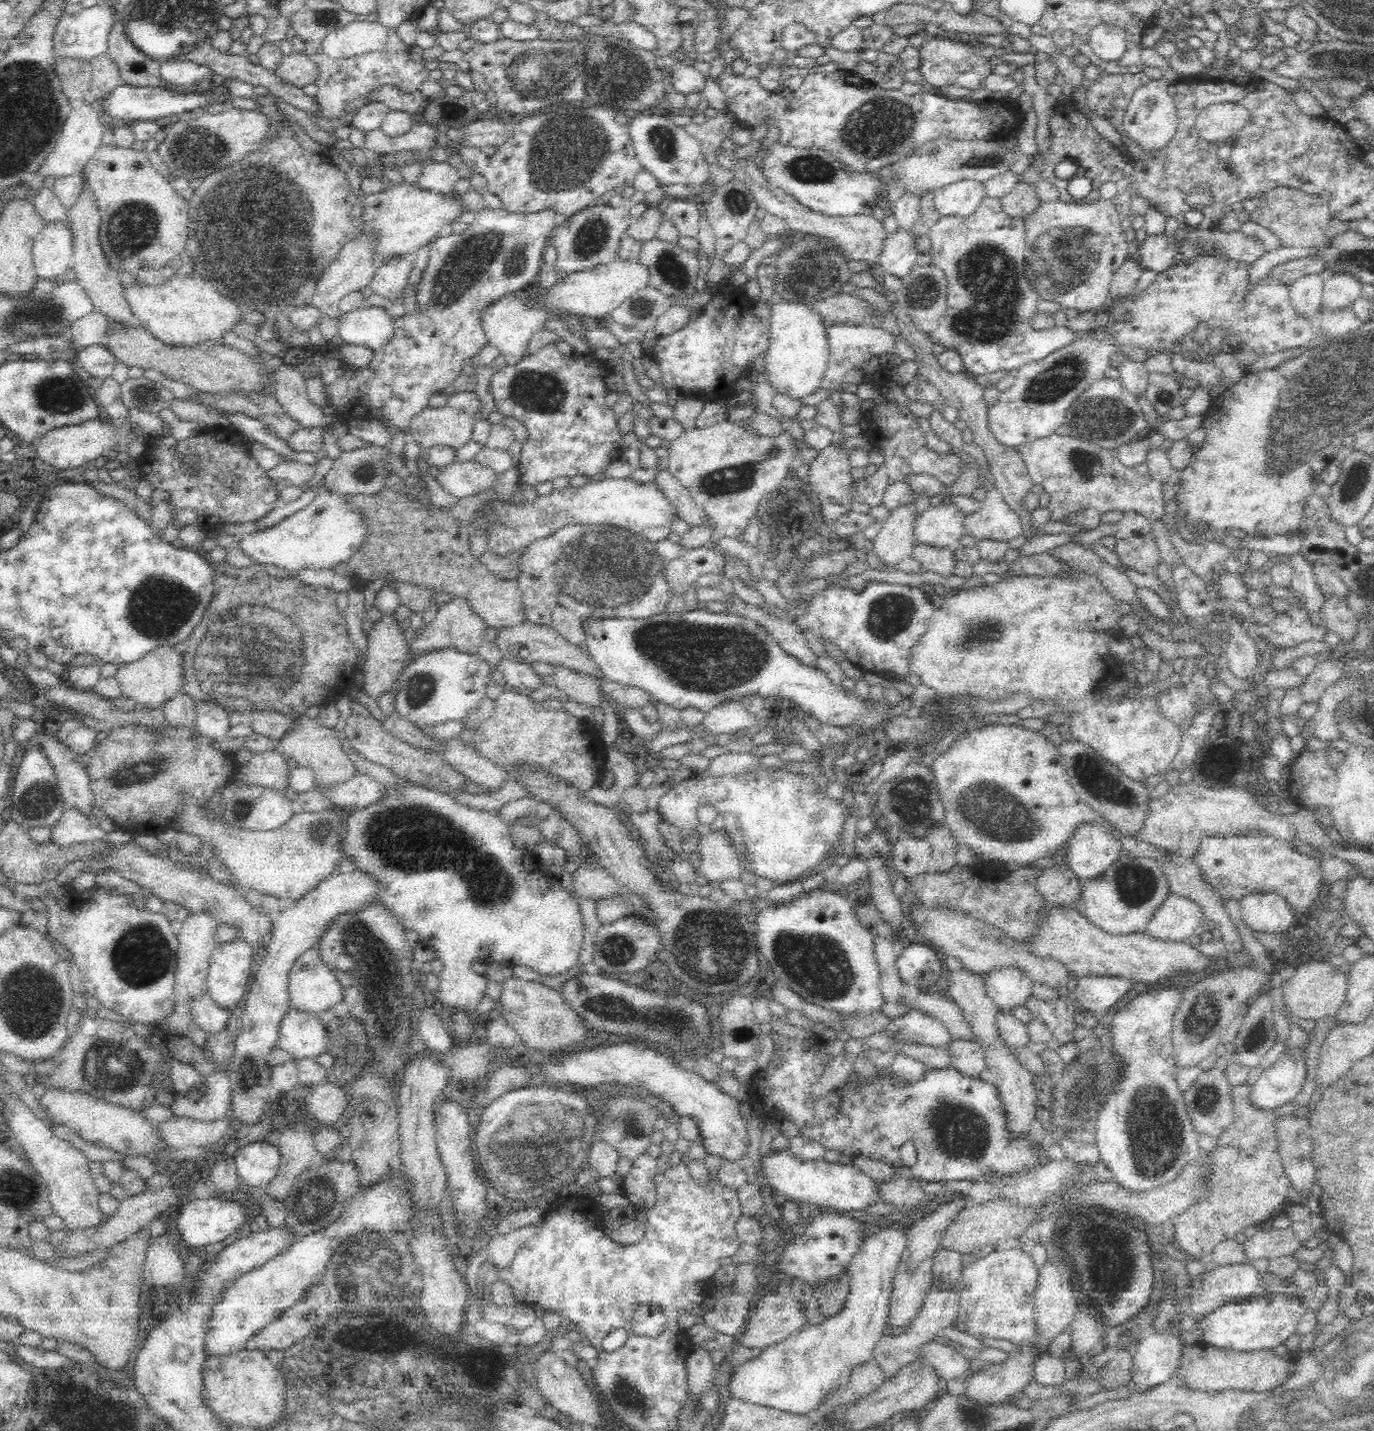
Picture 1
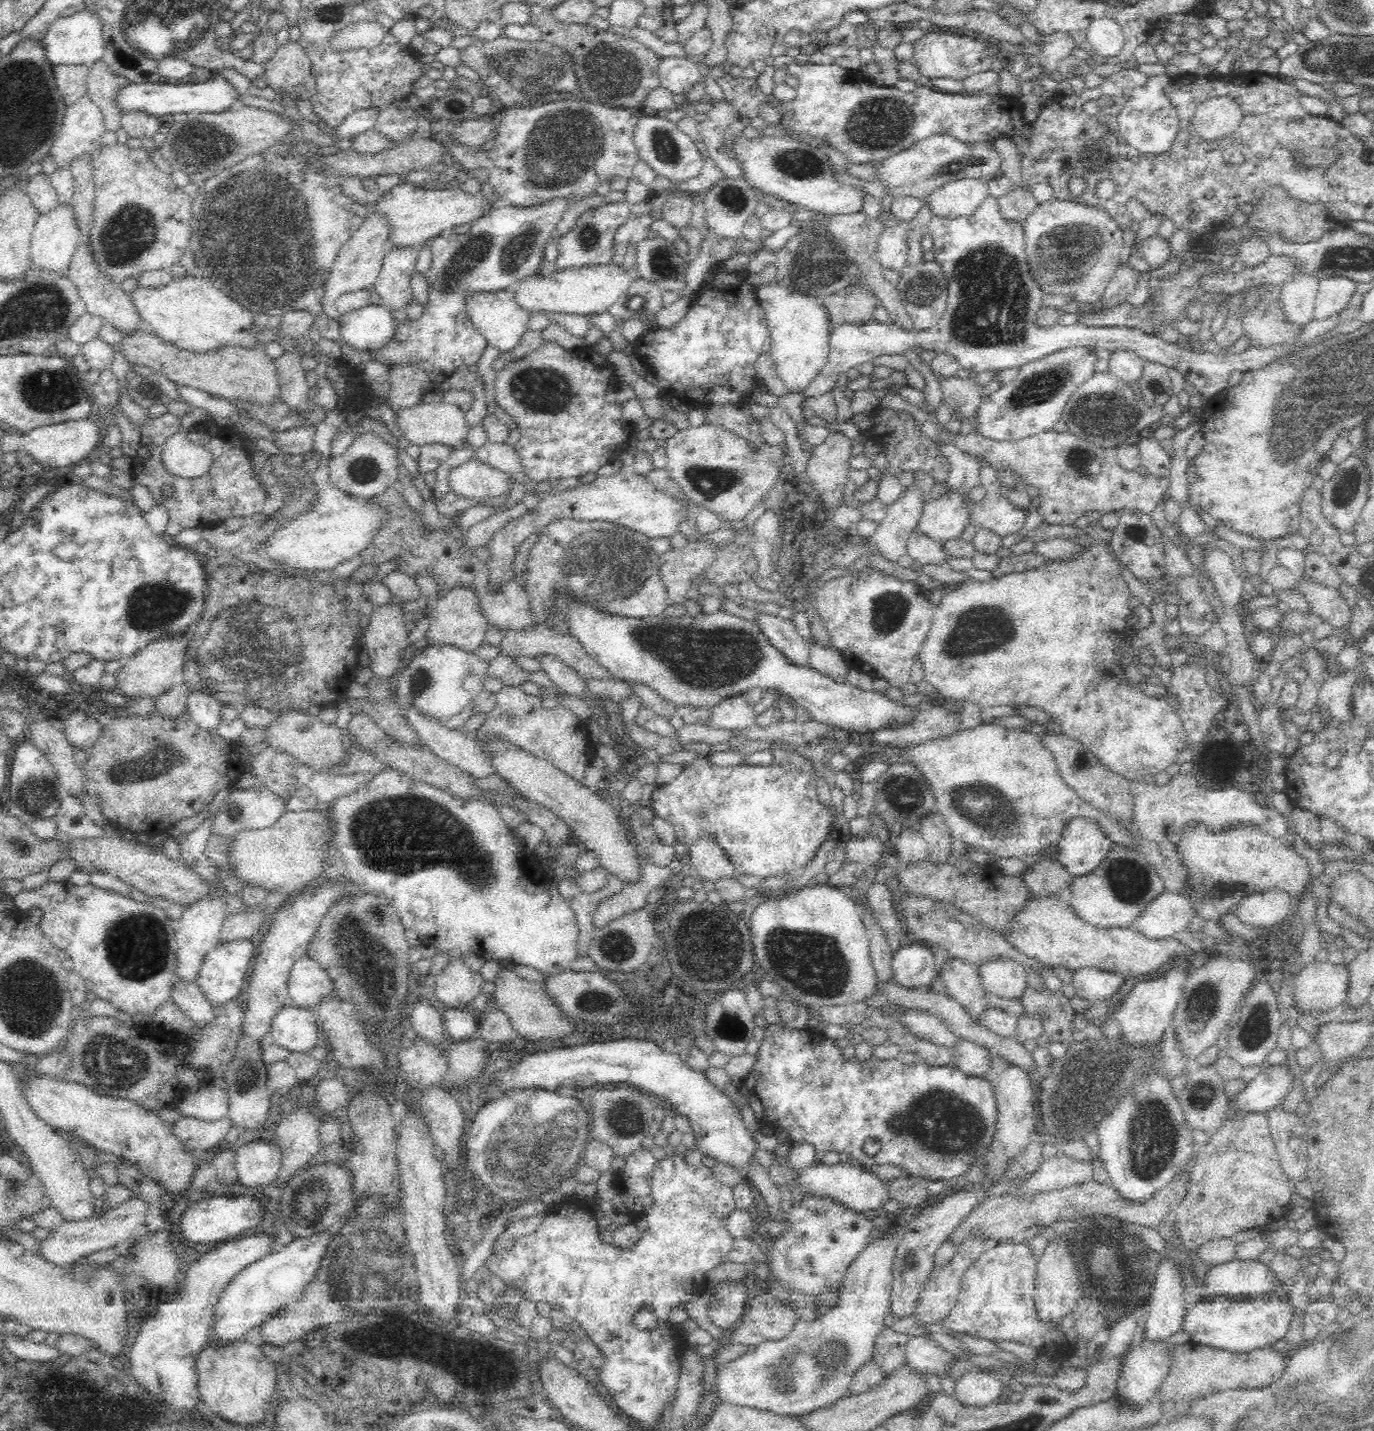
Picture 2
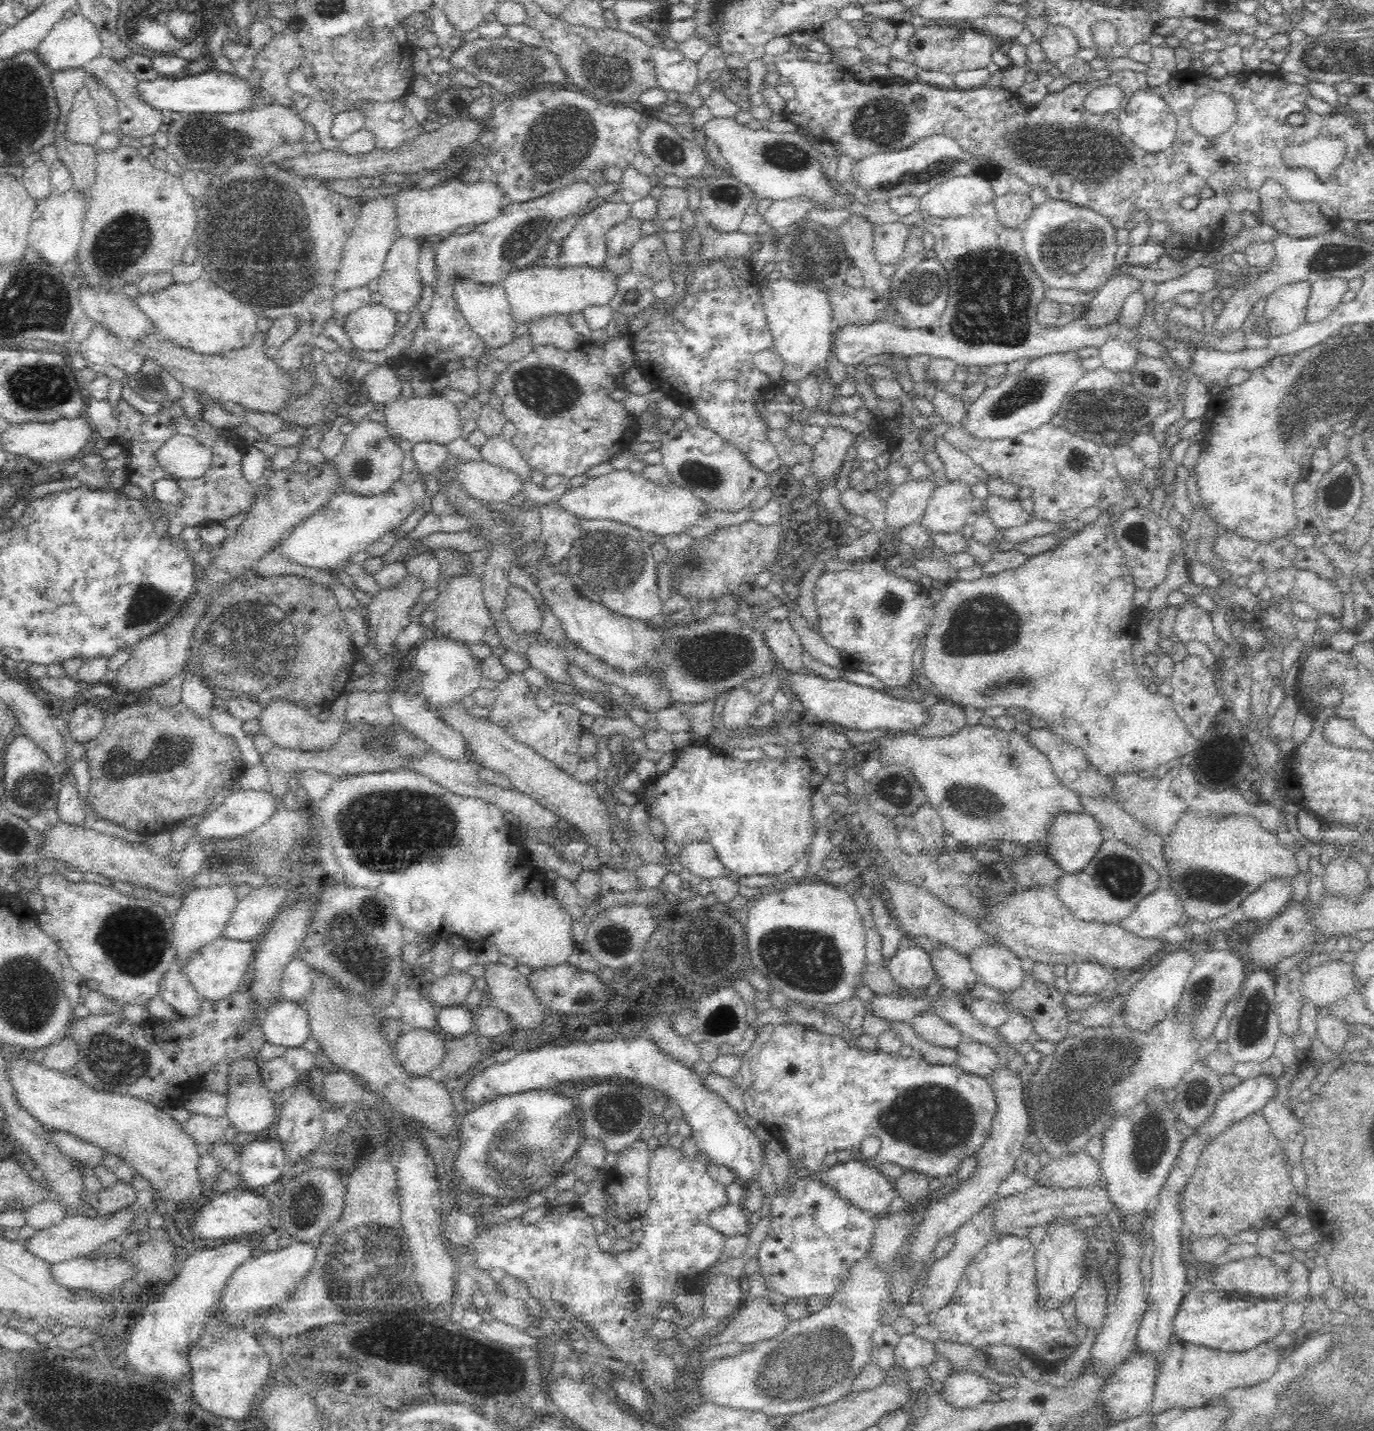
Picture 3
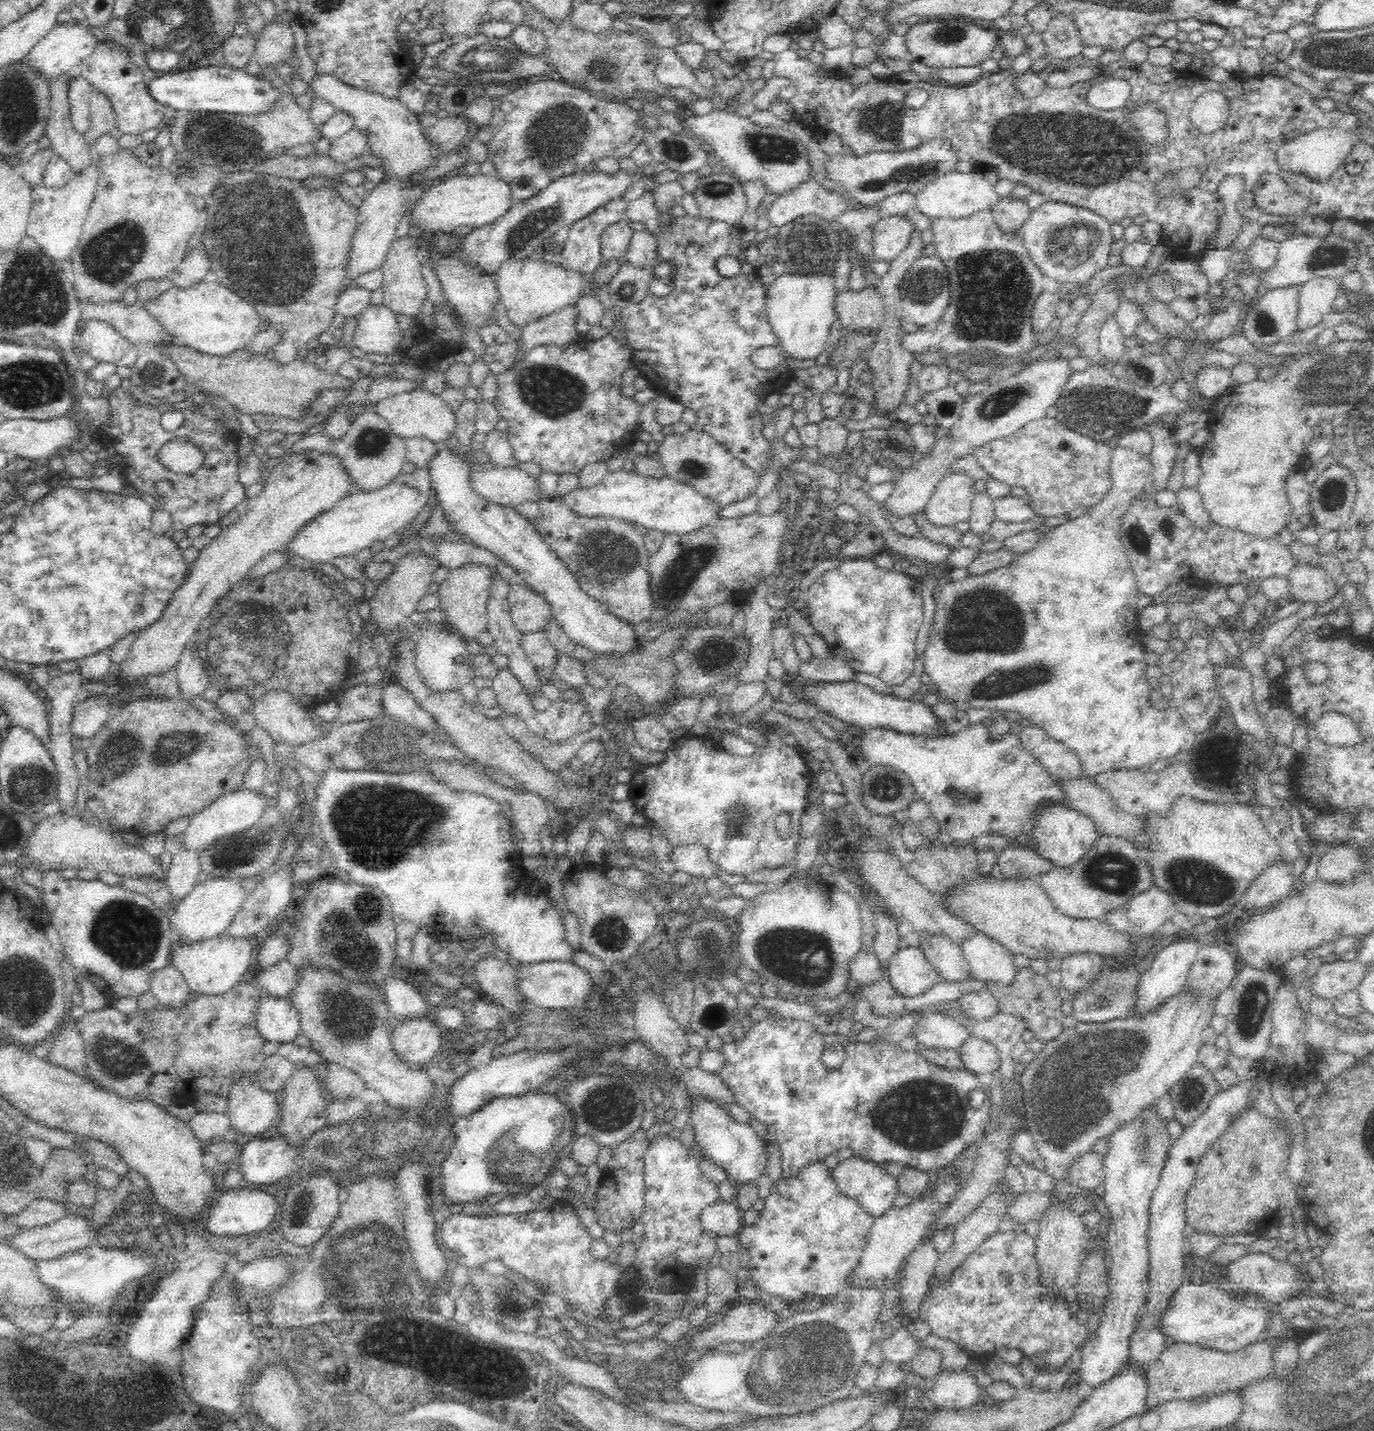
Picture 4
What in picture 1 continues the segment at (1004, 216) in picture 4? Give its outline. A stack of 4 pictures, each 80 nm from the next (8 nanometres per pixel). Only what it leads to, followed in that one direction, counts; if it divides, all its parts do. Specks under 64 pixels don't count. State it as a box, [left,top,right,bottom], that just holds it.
[1000,180,1039,219]

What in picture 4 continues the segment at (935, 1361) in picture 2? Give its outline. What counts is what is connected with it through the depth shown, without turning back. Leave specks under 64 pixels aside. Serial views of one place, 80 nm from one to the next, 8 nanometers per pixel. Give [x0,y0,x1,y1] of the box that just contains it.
[878,1326,922,1364]

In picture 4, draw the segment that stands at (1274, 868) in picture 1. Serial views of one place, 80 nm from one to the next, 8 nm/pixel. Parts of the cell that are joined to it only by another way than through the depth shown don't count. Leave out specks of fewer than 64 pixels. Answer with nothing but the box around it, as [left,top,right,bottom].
[1137,796,1285,921]

